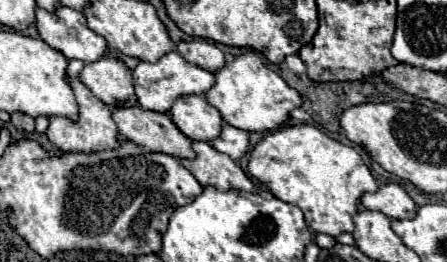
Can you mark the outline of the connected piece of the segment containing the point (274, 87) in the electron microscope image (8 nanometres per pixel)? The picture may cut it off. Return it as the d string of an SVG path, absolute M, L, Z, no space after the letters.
M252 50L240 54L234 62L214 72L214 76L216 84L206 92L206 100L220 110L222 118L230 126L246 132L274 132L278 126L286 124L290 112L302 104L300 94L290 88L274 70L270 70Z

